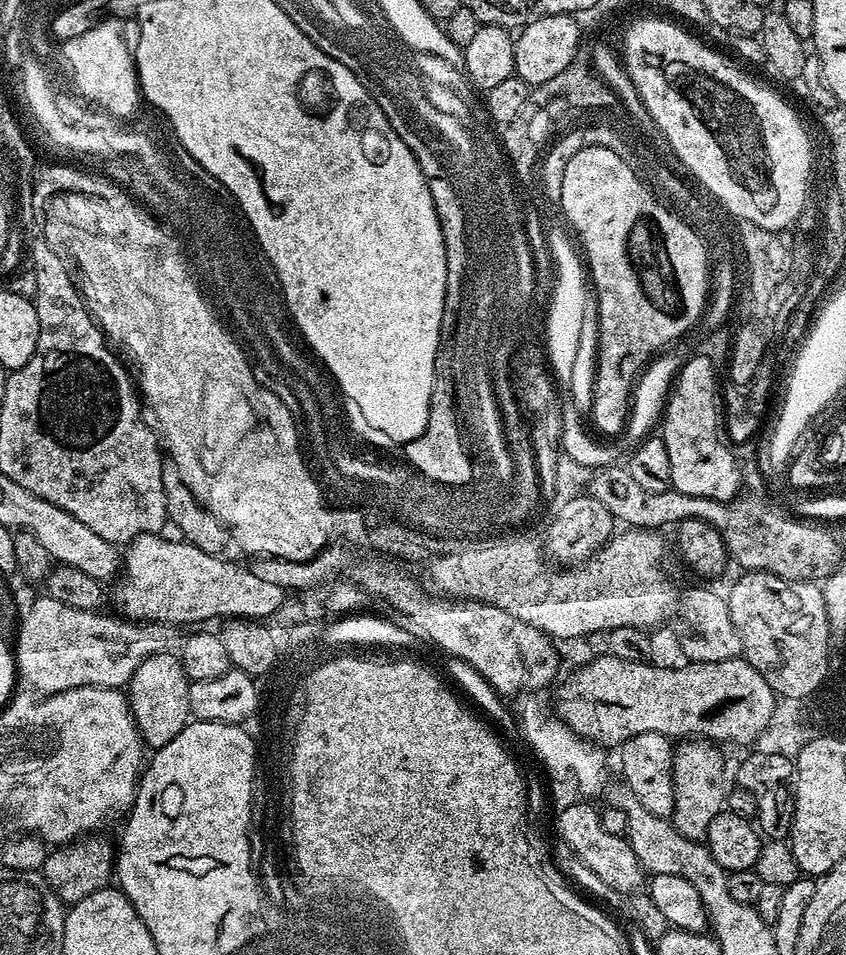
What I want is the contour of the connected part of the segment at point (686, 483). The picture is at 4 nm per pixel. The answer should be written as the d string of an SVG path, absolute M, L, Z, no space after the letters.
M701 354L685 360L663 411L662 435L670 454L670 474L675 491L732 502L737 499L736 491L742 478L738 474L738 456L731 452L732 448L722 435L722 404L719 399L716 401L715 366Z

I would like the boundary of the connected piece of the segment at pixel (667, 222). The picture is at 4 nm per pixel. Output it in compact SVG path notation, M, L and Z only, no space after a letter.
M600 144L576 148L573 157L566 162L565 173L558 180L559 204L565 218L572 223L571 231L578 237L586 261L586 272L597 300L599 348L590 421L601 432L601 437L616 436L629 427L629 409L632 407L632 393L637 380L635 372L644 355L687 327L699 312L707 258L696 236L688 228L681 227L667 212L661 211L645 195L640 184L633 180L630 166L618 158L614 150L606 150Z

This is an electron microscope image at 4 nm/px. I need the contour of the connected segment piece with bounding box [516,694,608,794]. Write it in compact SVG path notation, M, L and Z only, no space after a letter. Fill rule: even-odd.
M524 694L518 702L516 716L525 738L540 758L541 762L556 776L555 779L566 780L572 777L571 781L575 787L582 793L594 794L599 789L605 787L608 778L606 778L606 754L605 749L599 748L590 741L584 740L577 735L571 728L571 725L565 724L563 720L536 697L534 694Z

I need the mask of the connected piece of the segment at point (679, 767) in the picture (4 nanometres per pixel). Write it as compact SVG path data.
M692 738L675 745L672 754L672 785L674 806L670 817L672 825L691 840L707 841L710 822L725 811L724 756L711 740Z

